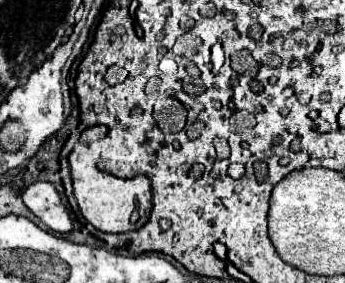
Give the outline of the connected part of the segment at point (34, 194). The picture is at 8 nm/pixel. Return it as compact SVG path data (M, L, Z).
M34 181L22 193L24 205L52 231L68 233L72 229L70 215L60 201L56 187L48 181Z

